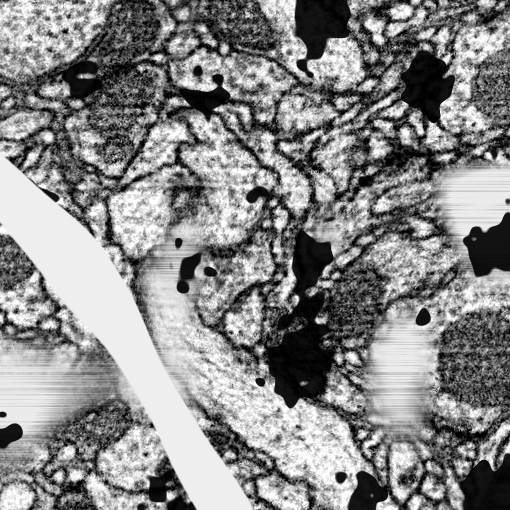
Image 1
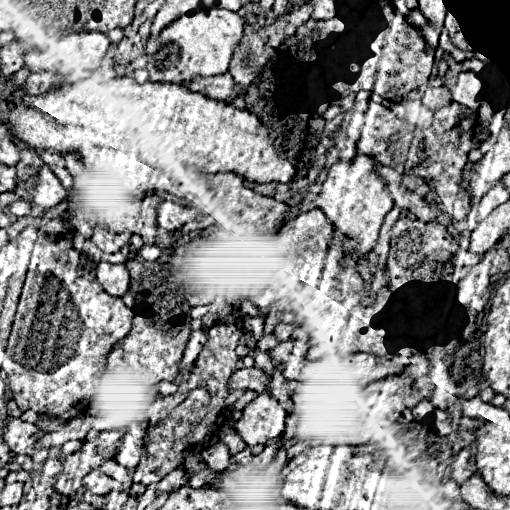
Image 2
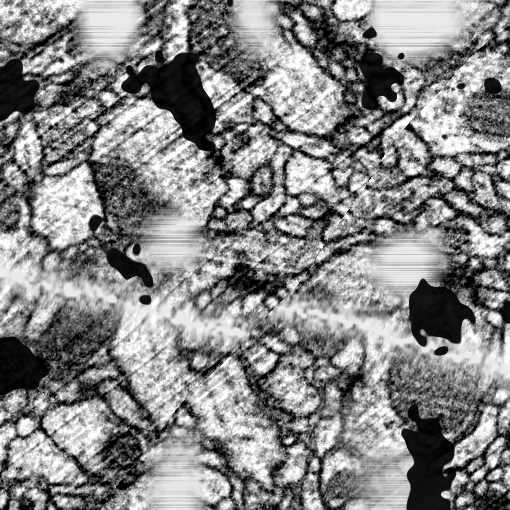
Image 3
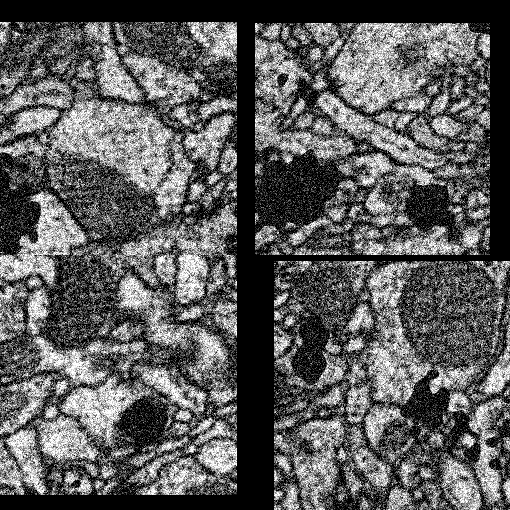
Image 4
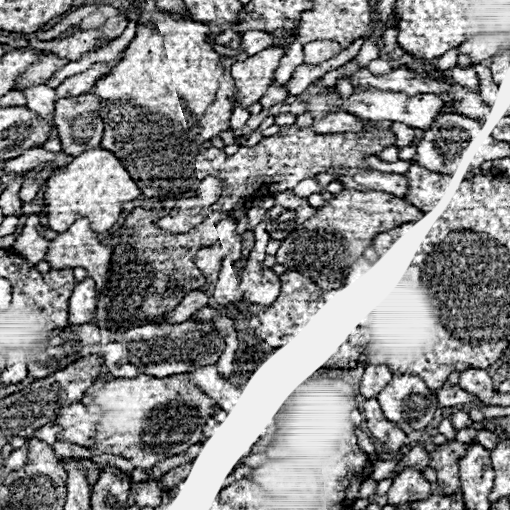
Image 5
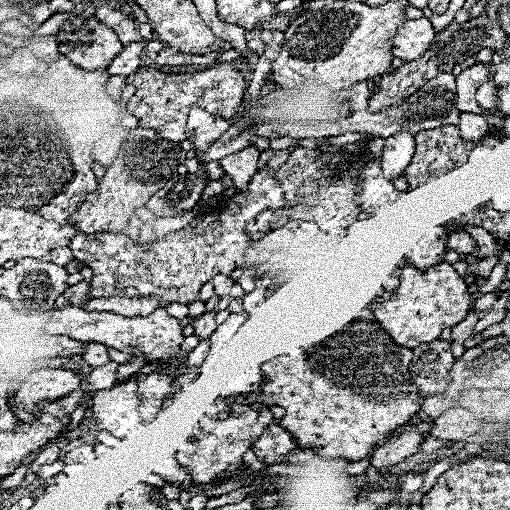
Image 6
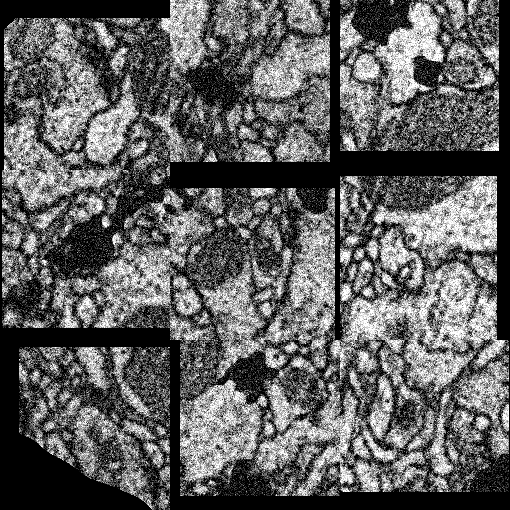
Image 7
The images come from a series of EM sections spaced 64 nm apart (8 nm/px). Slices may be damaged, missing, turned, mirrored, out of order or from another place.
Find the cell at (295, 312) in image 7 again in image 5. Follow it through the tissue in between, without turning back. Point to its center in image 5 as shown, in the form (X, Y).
(280, 163)

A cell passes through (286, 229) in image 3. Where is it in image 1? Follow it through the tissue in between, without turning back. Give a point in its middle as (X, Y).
(324, 192)

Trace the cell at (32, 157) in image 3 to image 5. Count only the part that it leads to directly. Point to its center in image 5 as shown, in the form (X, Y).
(41, 99)

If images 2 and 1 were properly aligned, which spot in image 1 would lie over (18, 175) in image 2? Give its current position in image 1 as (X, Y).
(418, 486)

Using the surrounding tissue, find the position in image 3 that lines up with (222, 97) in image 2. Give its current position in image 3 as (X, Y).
(115, 376)

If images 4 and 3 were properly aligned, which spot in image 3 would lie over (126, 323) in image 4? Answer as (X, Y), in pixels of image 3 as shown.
(124, 358)

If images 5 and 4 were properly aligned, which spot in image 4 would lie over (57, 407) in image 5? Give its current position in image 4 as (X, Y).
(17, 417)

